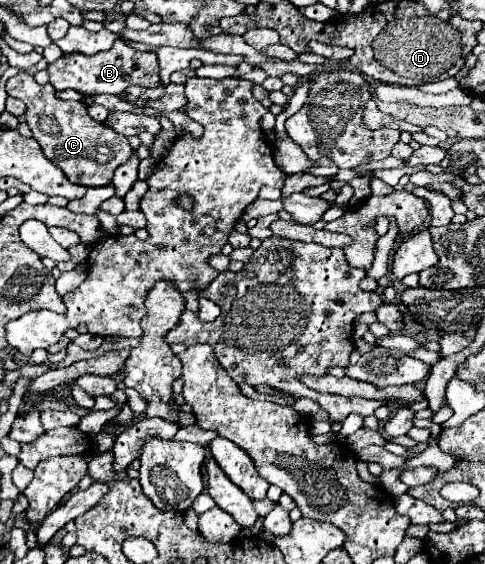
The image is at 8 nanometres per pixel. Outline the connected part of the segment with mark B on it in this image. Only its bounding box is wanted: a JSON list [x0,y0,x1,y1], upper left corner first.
[48,38,160,96]

